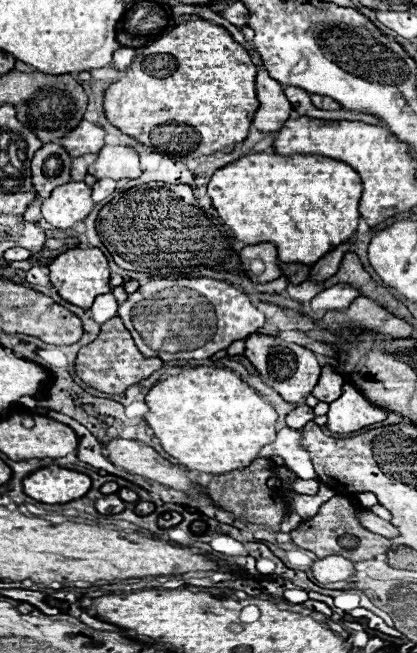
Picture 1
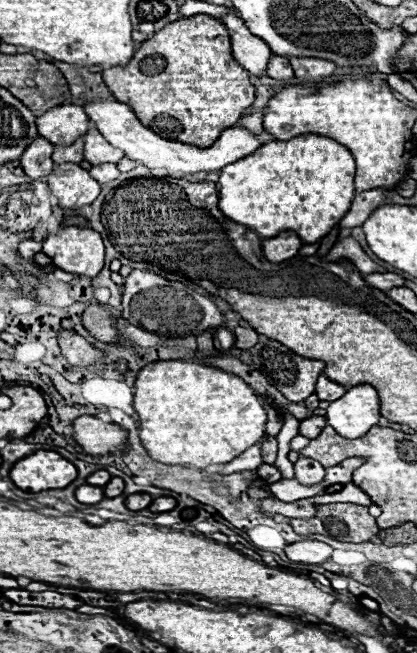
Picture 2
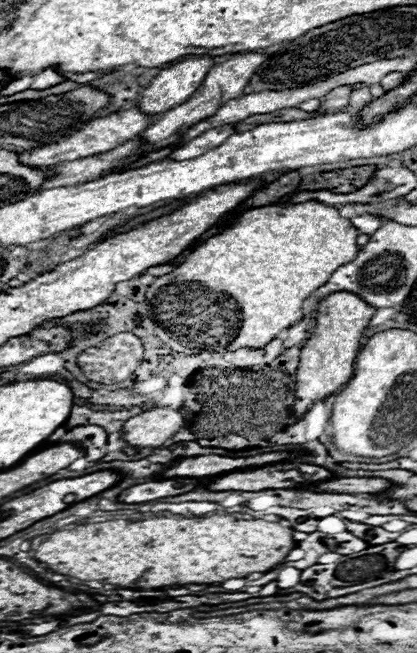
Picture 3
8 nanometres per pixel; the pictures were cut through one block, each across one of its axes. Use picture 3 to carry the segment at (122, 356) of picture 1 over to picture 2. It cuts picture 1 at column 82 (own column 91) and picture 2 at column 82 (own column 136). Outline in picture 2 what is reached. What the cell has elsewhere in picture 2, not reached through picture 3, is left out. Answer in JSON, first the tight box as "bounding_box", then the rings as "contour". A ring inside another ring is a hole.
{"bounding_box":[60,330,102,366],"contour":[[[68,330],[60,332],[60,348],[72,366],[90,366],[102,358],[102,352],[92,348],[82,336]]]}

